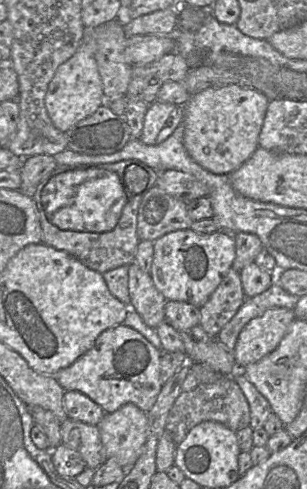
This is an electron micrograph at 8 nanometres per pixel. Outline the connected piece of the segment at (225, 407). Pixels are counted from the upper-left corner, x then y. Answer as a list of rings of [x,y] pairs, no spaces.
[[[225,376],[210,384],[199,384],[191,391],[183,391],[174,402],[166,423],[166,432],[178,446],[190,430],[204,421],[216,421],[234,432],[250,426],[250,406],[243,391],[235,380]]]

